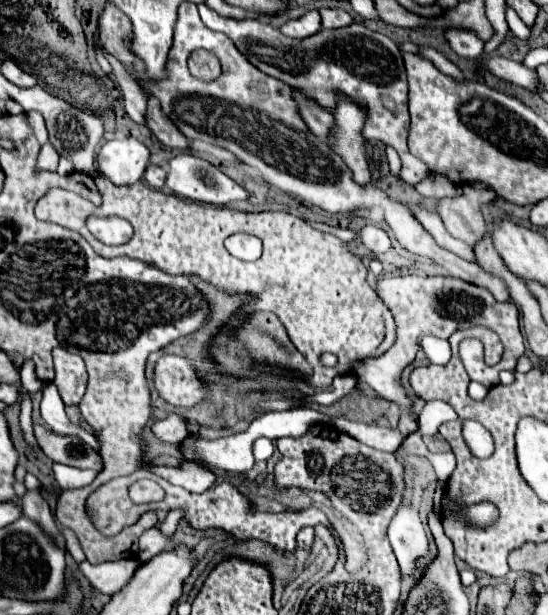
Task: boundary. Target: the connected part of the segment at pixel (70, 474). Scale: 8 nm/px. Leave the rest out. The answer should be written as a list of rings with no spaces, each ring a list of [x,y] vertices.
[[[58,463],[53,464],[52,470],[56,482],[58,482],[58,486],[60,486],[62,490],[88,486],[88,484],[96,478],[96,472],[94,472],[94,470],[78,469]]]

